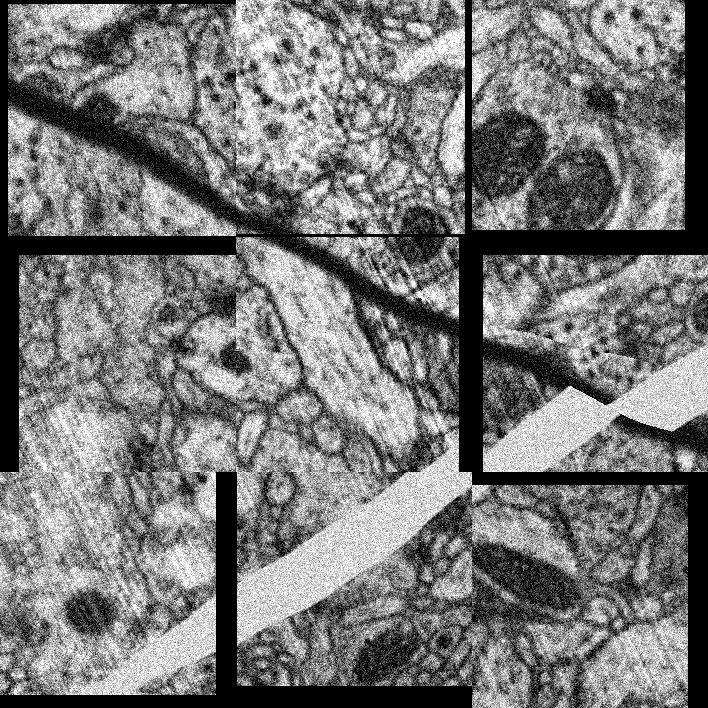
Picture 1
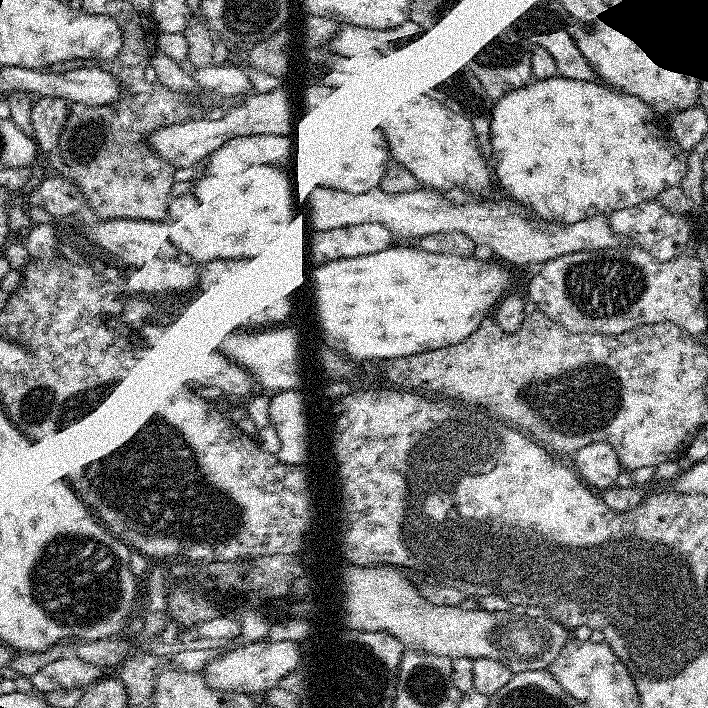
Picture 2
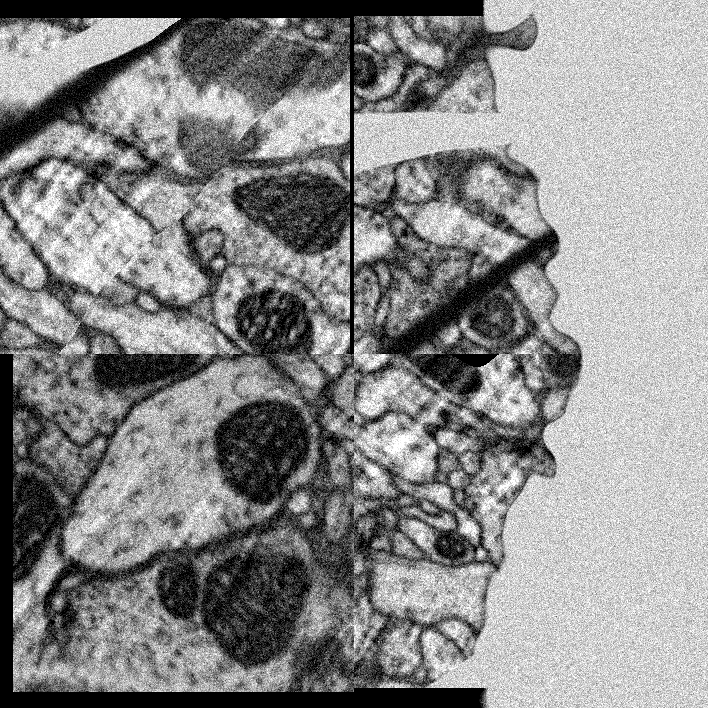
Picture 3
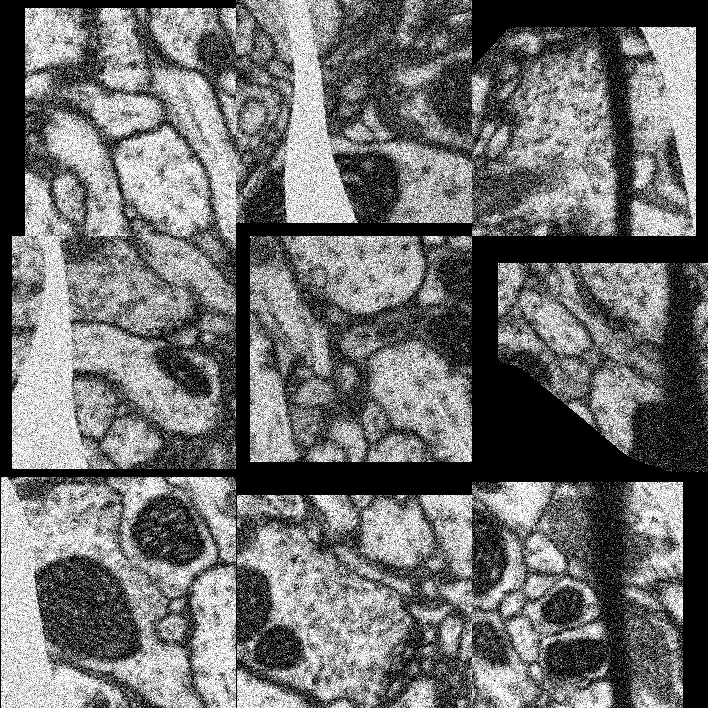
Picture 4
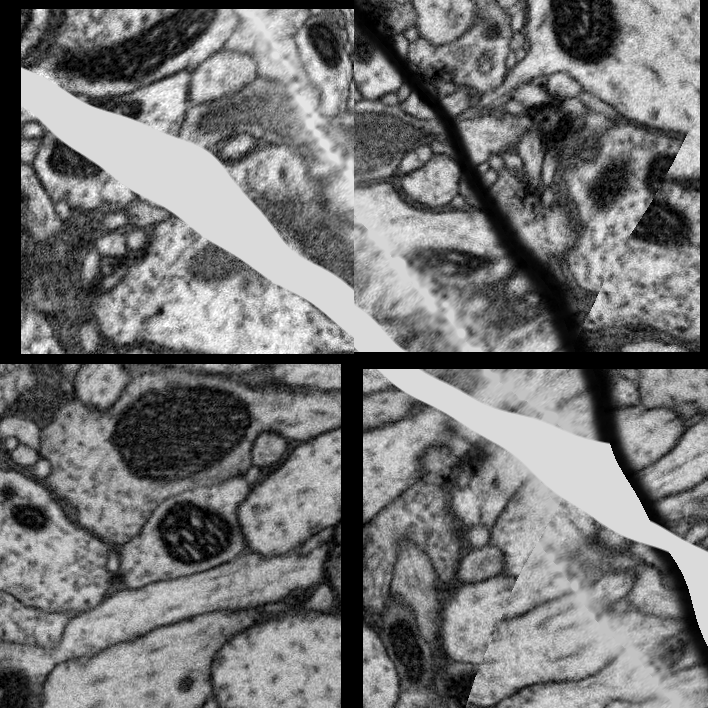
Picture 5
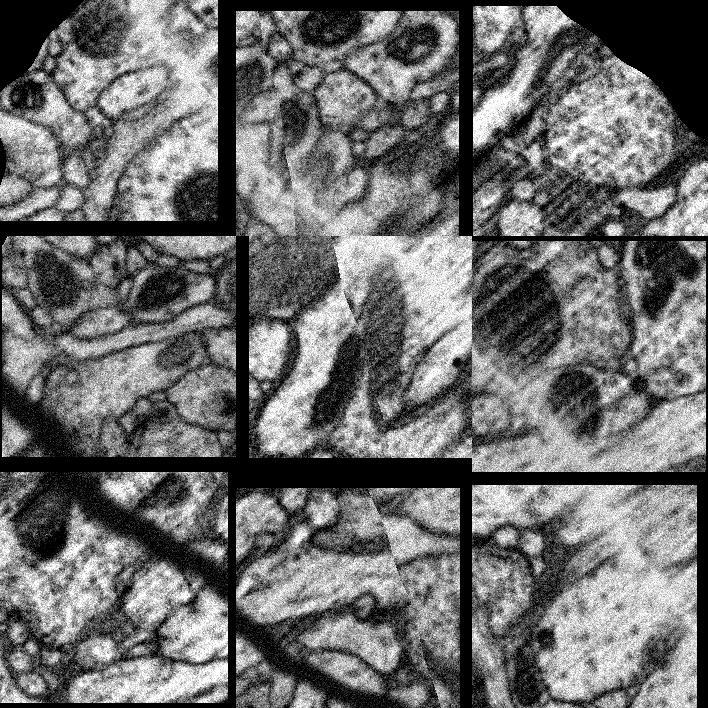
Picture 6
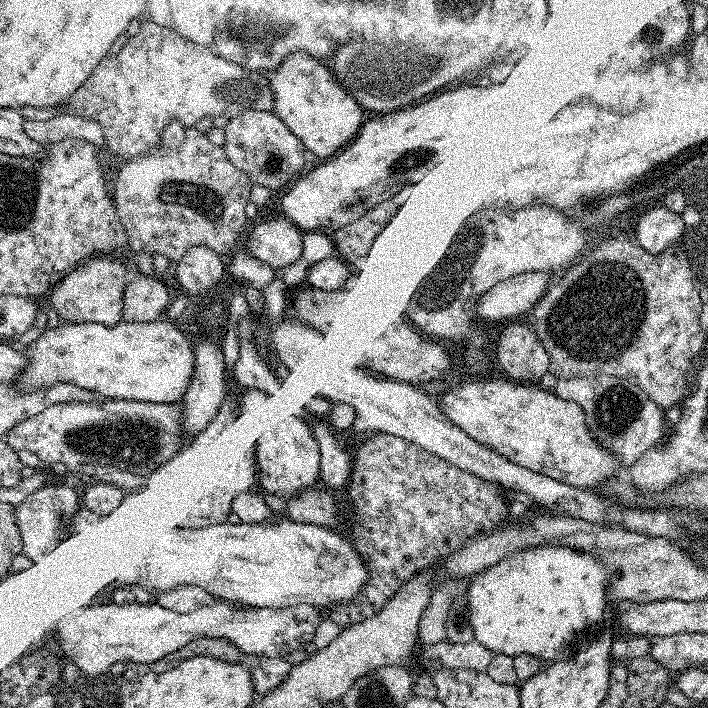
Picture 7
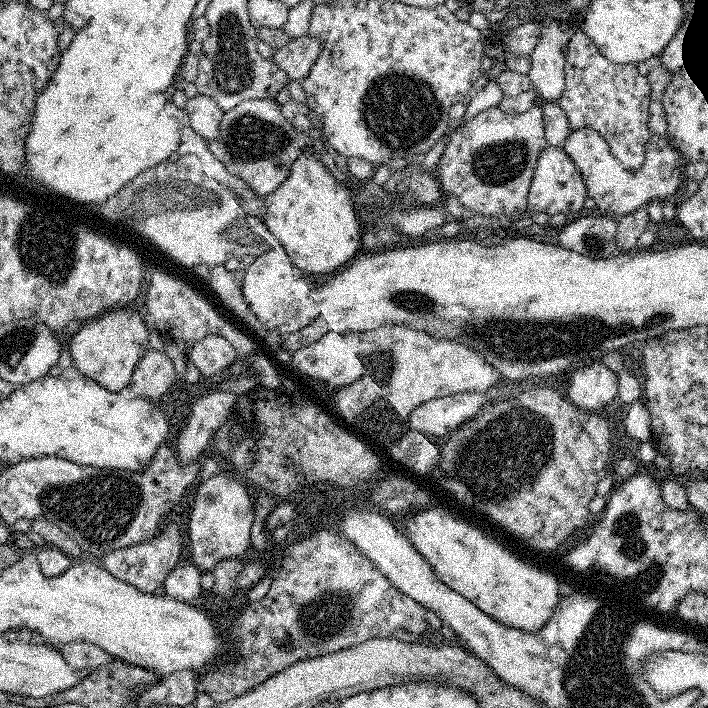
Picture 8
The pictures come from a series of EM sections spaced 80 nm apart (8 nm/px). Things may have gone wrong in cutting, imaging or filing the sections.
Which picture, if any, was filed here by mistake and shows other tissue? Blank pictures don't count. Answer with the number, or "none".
1

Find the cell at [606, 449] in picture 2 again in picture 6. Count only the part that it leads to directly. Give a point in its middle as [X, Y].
[520, 225]

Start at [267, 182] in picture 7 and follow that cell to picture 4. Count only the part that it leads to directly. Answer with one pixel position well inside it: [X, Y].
[132, 442]

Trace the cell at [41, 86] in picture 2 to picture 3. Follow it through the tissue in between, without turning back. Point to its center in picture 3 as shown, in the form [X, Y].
[446, 225]

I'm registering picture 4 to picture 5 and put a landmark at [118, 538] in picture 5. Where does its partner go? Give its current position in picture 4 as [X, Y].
[108, 495]

